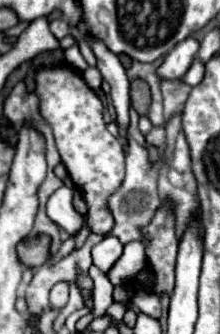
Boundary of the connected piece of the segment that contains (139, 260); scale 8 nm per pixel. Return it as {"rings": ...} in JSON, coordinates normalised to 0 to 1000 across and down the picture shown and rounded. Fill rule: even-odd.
{"rings":[[[586,722],[559,740],[559,763],[523,781],[523,793],[477,823],[514,853],[550,853],[595,841],[659,793],[668,793],[659,734],[641,722]]]}

